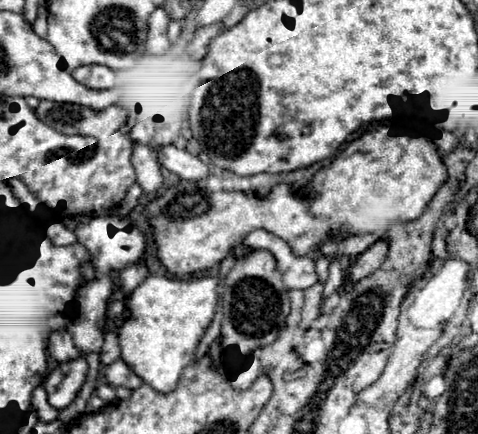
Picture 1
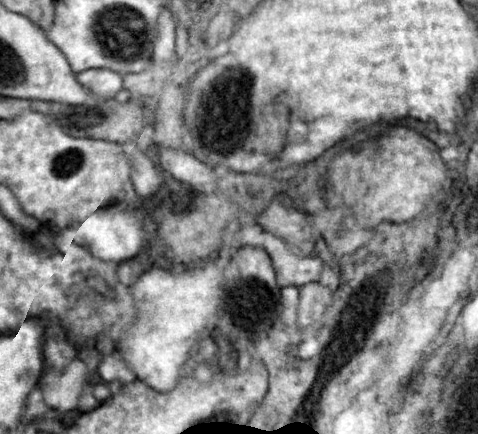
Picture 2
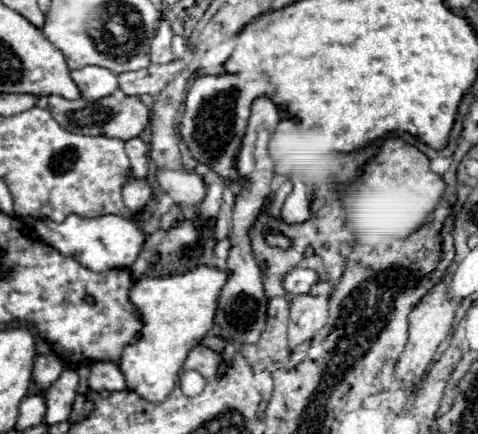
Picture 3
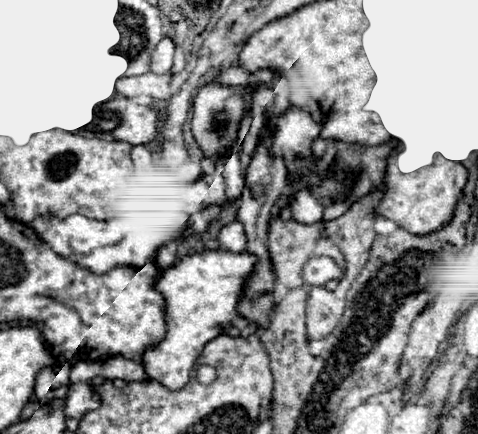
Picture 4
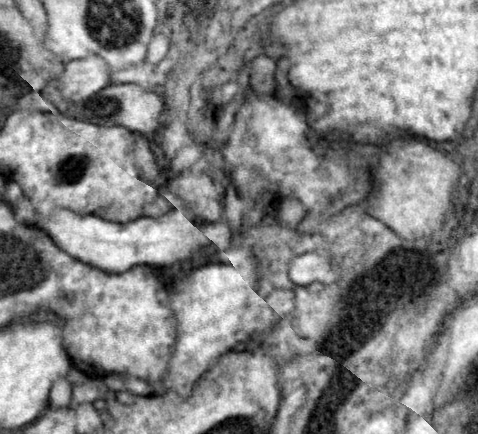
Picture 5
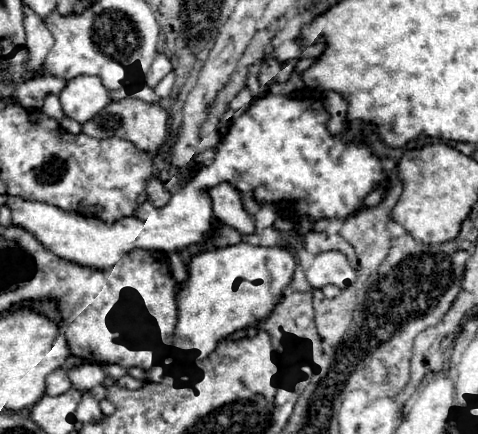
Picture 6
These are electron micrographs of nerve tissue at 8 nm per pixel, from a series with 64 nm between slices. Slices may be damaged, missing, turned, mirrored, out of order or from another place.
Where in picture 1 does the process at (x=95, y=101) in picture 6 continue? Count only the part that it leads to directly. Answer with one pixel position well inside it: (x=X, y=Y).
(x=97, y=76)

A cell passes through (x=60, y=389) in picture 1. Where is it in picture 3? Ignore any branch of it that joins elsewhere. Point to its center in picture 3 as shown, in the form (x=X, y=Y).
(x=58, y=398)

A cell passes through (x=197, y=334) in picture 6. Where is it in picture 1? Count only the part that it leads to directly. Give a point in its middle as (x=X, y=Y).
(x=165, y=318)

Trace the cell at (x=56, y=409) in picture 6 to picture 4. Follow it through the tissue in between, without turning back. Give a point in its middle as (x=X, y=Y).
(x=34, y=433)

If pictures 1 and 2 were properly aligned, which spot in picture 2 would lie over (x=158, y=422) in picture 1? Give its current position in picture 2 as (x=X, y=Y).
(x=152, y=420)

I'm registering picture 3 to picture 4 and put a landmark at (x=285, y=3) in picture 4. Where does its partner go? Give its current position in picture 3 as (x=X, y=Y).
(x=283, y=1)

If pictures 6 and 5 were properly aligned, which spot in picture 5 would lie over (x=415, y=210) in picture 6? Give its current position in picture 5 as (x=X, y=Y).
(x=400, y=209)

